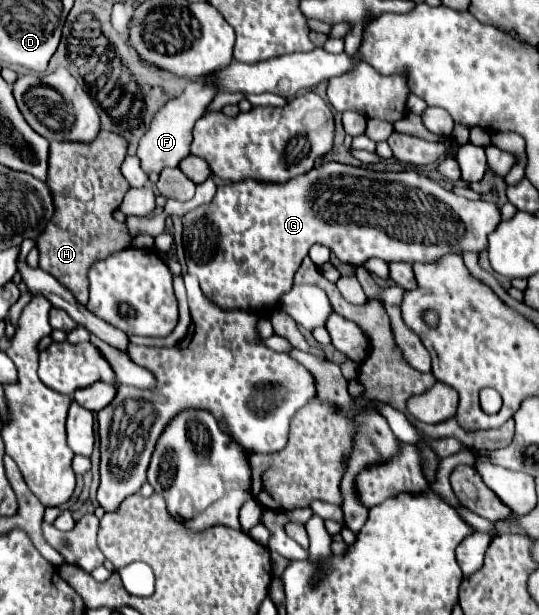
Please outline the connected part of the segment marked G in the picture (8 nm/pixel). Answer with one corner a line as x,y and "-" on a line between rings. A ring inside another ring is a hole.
322,163
286,183
240,181
218,187
216,197
182,217
186,267
196,275
208,299
222,309
244,309
264,315
278,309
280,295
292,287
294,273
312,245
324,245
342,263
362,265
370,257
404,263
434,263
446,253
482,251
486,237
500,225
500,207
488,201
470,201
446,191
436,181
416,173
380,173
342,163

